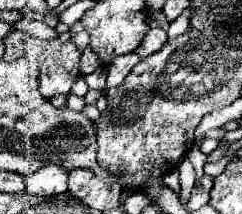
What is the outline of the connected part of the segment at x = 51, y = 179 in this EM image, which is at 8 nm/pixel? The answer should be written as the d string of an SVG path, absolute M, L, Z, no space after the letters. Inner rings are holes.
M48 164L40 168L38 172L34 172L32 176L25 178L25 192L34 194L34 196L56 196L68 190L68 172L54 164Z

